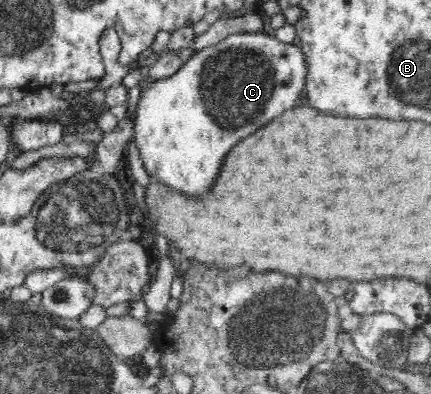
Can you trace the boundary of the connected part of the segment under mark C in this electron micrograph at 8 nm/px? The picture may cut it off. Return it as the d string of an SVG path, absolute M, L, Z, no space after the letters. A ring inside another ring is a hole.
M262 31L233 34L217 45L192 53L180 71L166 79L149 81L148 77L142 77L140 68L136 68L122 80L127 89L140 88L134 121L134 147L140 151L143 168L151 177L156 175L168 189L186 197L206 197L222 175L224 159L230 149L240 143L242 137L262 129L280 113L294 107L296 99L304 94L306 62L300 47L281 43Z

